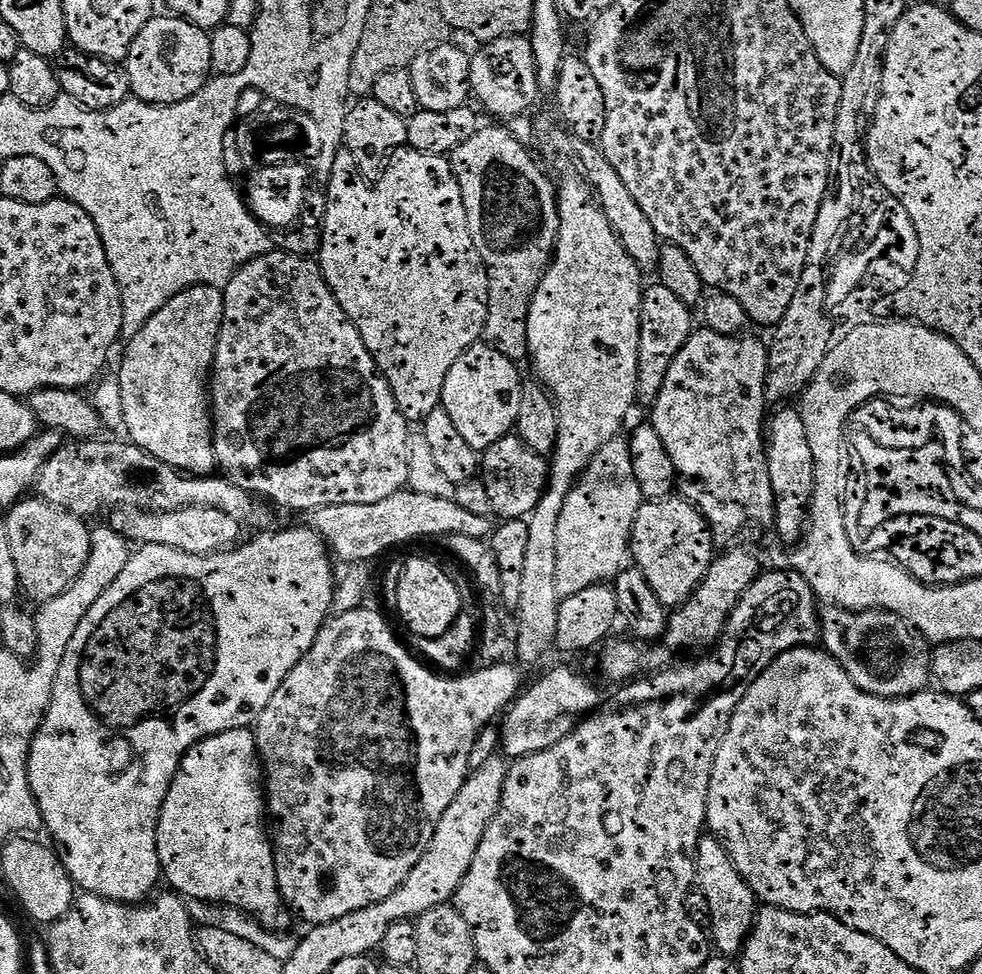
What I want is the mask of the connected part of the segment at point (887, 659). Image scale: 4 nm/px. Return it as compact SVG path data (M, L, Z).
M828 606L820 617L820 630L823 647L850 674L861 692L889 698L912 696L925 691L933 679L933 645L896 612L886 608L853 611Z

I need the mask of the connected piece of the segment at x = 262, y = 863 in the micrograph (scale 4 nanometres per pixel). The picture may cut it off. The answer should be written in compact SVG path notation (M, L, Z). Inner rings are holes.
M235 728L220 732L194 745L185 754L164 805L160 807L156 837L160 871L173 893L188 900L229 904L247 912L264 928L281 934L289 931L293 917L289 905L282 902L276 877L276 853L266 827L266 784L255 731Z

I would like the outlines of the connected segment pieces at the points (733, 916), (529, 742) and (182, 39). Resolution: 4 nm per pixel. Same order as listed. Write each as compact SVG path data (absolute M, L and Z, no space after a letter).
M711 834L700 837L700 845L696 851L696 879L708 898L708 911L710 921L712 920L710 940L715 951L721 956L731 957L743 953L744 944L752 933L752 927L756 925L758 901L754 890L734 866L723 844Z
M556 668L553 672L546 673L537 684L532 684L529 688L527 685L511 707L503 713L504 724L499 725L503 755L508 758L519 758L550 750L550 746L562 742L562 738L566 738L566 734L575 730L581 719L595 712L601 703L602 695L600 696L599 690L582 673L575 672L572 668Z
M153 15L138 38L134 38L126 61L131 95L148 104L186 102L186 98L198 94L213 75L209 33L179 16L163 15Z

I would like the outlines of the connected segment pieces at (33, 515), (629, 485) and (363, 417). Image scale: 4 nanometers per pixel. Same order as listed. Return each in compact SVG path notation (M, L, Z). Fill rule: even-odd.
M25 498L12 505L7 516L10 550L26 592L37 596L40 602L65 592L90 558L92 534L89 525L84 525L87 523L75 513L39 498Z
M624 438L611 440L588 463L588 468L570 490L566 506L562 506L562 518L558 518L558 594L562 598L595 584L615 581L629 559L634 518L644 501L645 496L635 477L629 441Z
M273 250L265 256L258 256L246 262L223 285L224 317L216 343L216 357L210 373L210 407L214 421L214 439L216 441L216 462L219 471L227 479L255 494L267 498L273 505L281 504L284 508L293 508L296 512L311 514L317 508L326 506L362 506L370 502L382 502L390 494L398 494L408 488L410 478L410 421L404 417L386 378L380 373L380 367L374 362L362 334L354 322L342 310L338 298L330 290L322 274L319 263L307 256L295 256L289 252Z

